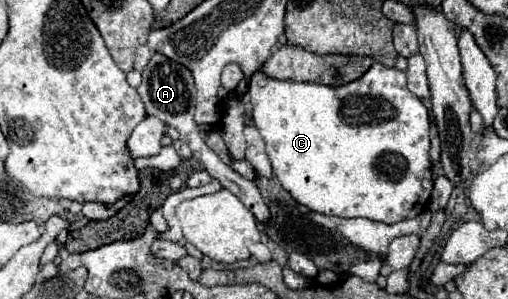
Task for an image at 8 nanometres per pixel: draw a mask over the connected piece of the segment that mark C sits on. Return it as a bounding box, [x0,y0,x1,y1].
[248,64,432,224]

